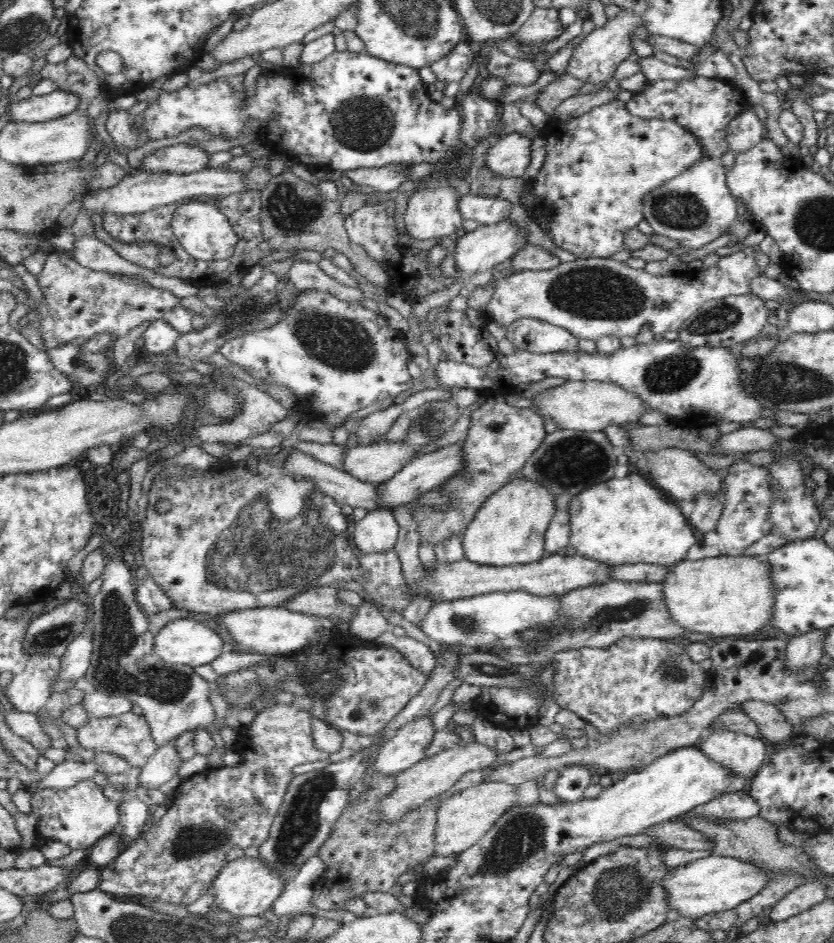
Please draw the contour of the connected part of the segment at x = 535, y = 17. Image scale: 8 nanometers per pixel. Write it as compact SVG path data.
M535 6L528 20L514 33L514 37L526 43L547 44L560 36L565 28L556 9Z

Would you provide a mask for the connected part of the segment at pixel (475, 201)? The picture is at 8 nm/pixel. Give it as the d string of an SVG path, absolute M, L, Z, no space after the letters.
M468 193L460 197L458 209L464 222L474 220L479 225L499 224L508 220L513 203L498 197L483 197Z

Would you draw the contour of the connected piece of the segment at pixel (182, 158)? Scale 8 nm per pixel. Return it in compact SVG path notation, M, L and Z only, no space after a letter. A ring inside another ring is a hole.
M176 144L158 148L148 154L138 170L146 172L169 172L170 174L190 174L206 169L210 154L198 147Z

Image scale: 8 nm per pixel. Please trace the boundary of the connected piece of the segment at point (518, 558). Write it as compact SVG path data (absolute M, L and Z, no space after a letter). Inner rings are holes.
M524 477L509 479L483 502L463 531L465 558L497 568L541 560L547 555L545 534L556 510L556 497L536 481Z

